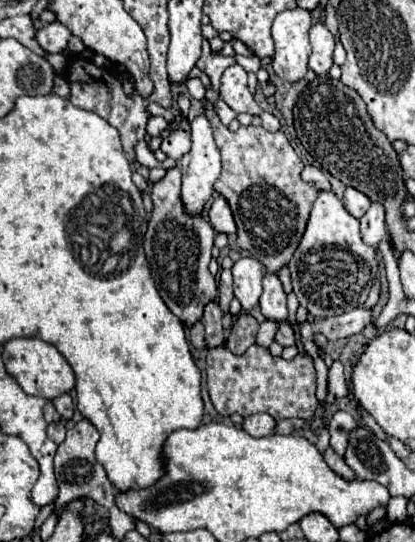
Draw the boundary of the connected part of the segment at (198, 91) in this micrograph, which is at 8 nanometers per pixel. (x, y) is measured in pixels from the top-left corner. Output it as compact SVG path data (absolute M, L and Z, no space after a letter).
M189 79L189 81L187 81L187 91L189 91L189 95L191 95L193 99L197 99L197 101L201 101L201 99L205 97L205 87L203 87L203 83L201 83L199 79Z

